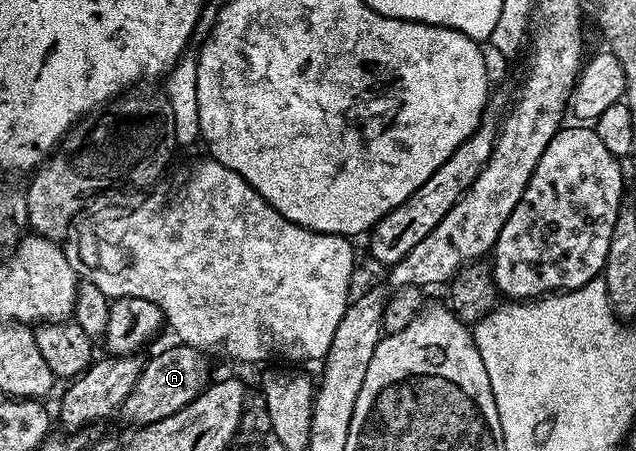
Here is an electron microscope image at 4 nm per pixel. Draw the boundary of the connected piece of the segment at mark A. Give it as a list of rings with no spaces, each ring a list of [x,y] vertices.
[[[174,345],[144,361],[137,384],[121,407],[121,415],[123,414],[125,421],[136,422],[134,425],[139,428],[160,422],[165,420],[165,416],[173,416],[173,412],[181,412],[181,408],[185,408],[198,394],[207,389],[208,355],[192,346]]]

